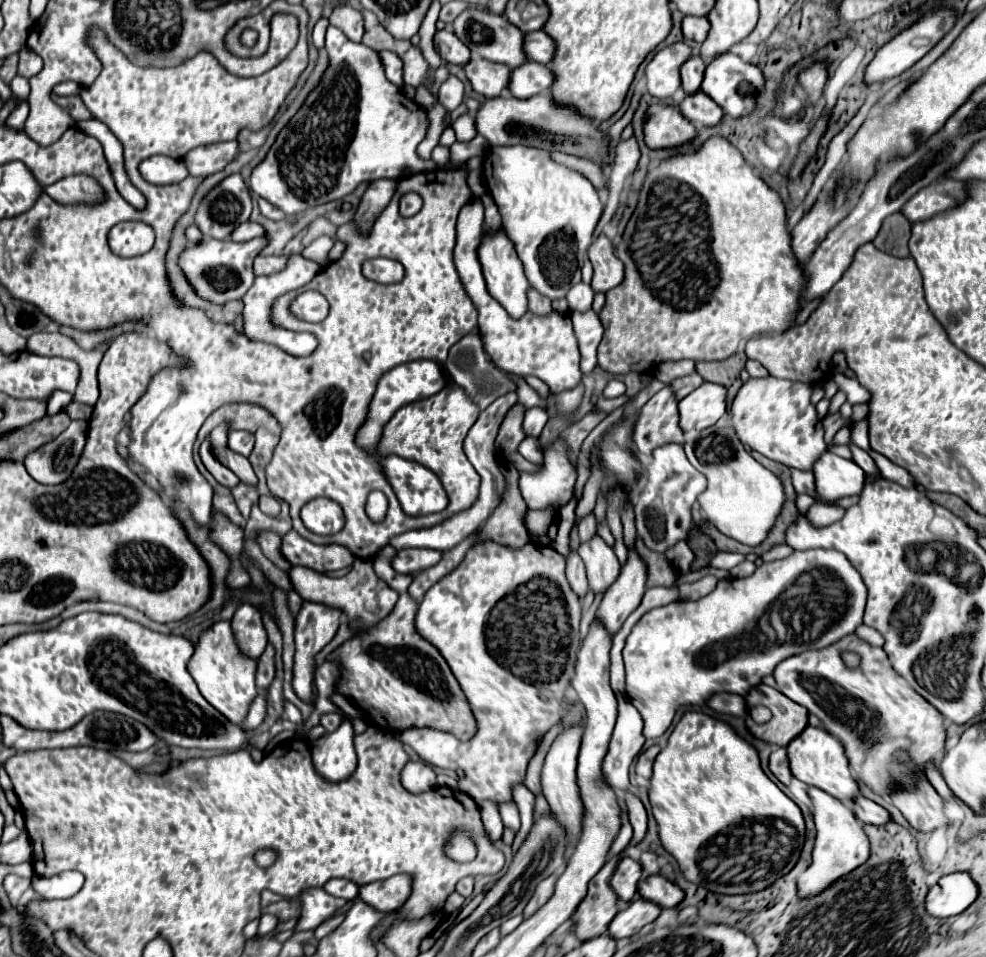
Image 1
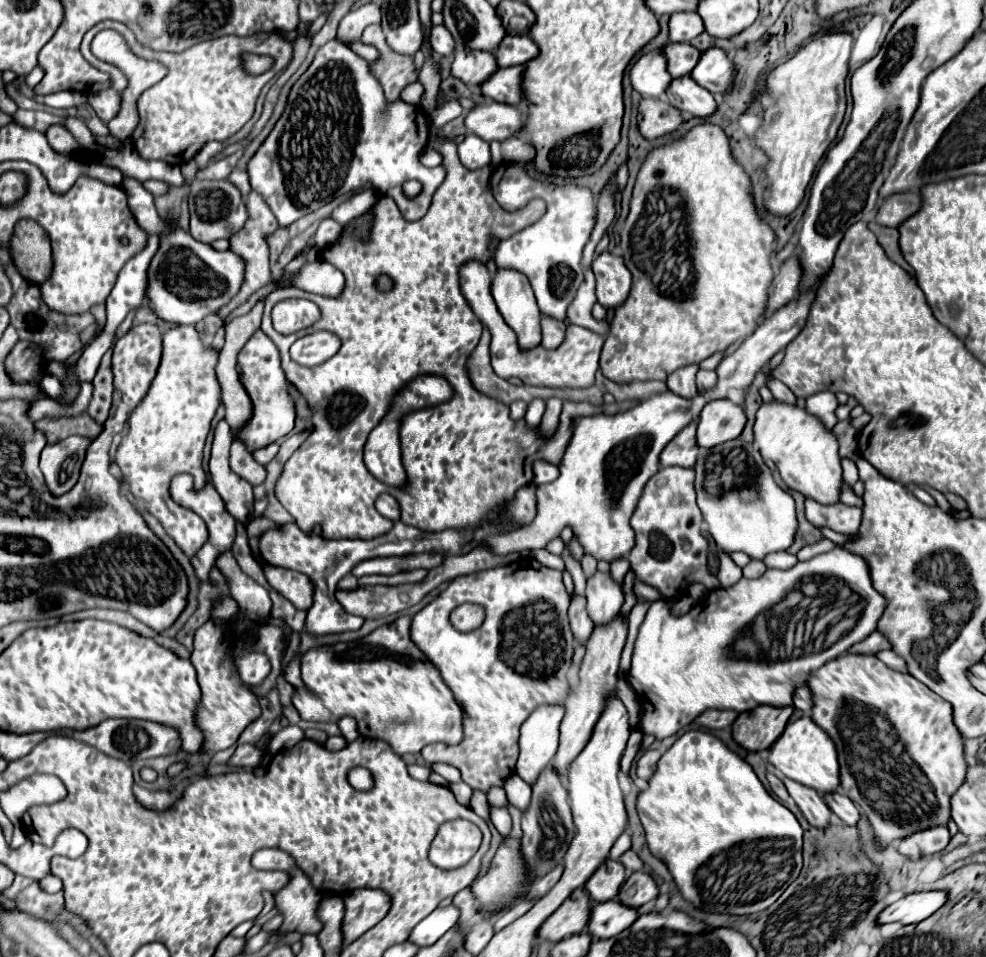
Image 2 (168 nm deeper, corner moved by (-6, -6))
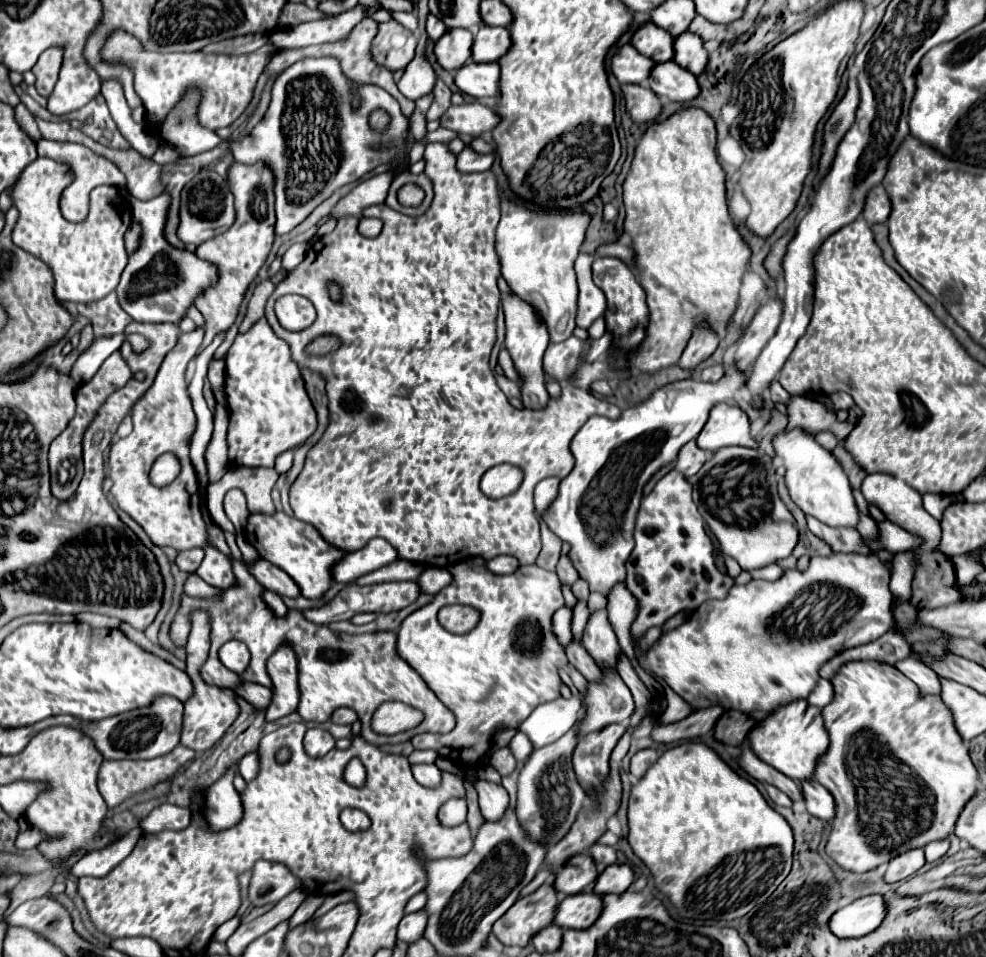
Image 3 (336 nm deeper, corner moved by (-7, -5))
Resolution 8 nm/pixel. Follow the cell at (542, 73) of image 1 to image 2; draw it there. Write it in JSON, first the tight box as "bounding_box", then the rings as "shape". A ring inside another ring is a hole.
{"bounding_box":[480,65,524,105],"shape":[[[524,65],[506,67],[506,69],[496,71],[496,75],[492,75],[492,79],[488,79],[488,83],[480,85],[480,93],[484,97],[498,101],[498,103],[508,103],[508,105],[520,103],[520,99],[522,99],[522,91],[520,91],[522,71],[524,71]]]}

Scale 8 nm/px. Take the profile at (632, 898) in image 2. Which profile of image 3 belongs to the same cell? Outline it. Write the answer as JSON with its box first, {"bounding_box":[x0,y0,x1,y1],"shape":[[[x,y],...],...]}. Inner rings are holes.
{"bounding_box":[593,864,635,894],"shape":[[[613,864],[605,872],[601,872],[601,878],[597,878],[593,890],[595,894],[623,894],[629,890],[629,886],[635,882],[635,872],[627,864]]]}

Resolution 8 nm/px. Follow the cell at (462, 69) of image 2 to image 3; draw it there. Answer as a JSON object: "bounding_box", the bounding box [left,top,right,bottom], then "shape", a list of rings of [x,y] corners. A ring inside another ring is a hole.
{"bounding_box":[435,30,475,72],"shape":[[[449,30],[445,38],[435,44],[437,62],[449,72],[463,68],[471,58],[473,38],[475,36],[469,30]]]}

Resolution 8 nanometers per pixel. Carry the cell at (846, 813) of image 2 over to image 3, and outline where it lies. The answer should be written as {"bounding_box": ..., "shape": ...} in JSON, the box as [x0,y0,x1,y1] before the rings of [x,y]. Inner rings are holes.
{"bounding_box":[803,780,835,822],"shape":[[[817,780],[803,782],[803,796],[805,796],[807,810],[813,816],[817,816],[825,822],[831,822],[835,818],[835,800],[829,794],[829,790],[825,786],[821,786]]]}

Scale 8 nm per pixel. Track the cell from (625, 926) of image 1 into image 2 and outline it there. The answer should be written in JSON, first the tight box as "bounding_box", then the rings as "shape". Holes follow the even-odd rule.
{"bounding_box":[588,899,638,939],"shape":[[[618,899],[592,905],[592,915],[588,921],[588,933],[592,939],[608,939],[632,925],[638,911],[622,905]]]}

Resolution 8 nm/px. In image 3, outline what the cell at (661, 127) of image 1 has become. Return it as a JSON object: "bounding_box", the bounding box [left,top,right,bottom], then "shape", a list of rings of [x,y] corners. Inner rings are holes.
{"bounding_box":[623,86,663,124],"shape":[[[623,86],[623,94],[627,102],[627,112],[631,114],[633,122],[645,124],[645,122],[653,122],[655,118],[659,118],[663,104],[657,98],[657,94],[653,94],[651,88]]]}

